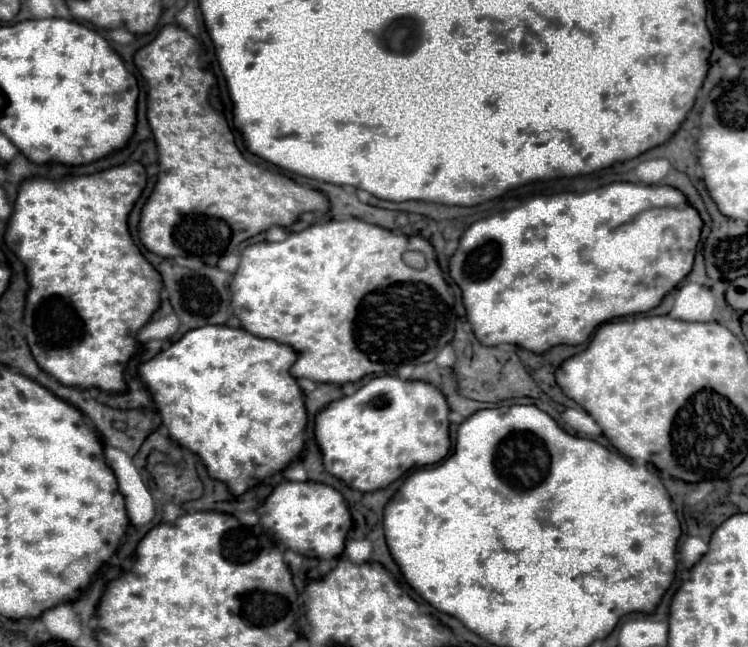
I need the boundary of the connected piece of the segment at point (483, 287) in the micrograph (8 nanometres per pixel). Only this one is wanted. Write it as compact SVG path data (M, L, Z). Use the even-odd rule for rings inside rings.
M614 182L584 194L536 196L508 212L474 222L450 258L450 276L462 288L468 322L472 316L480 344L516 344L542 354L558 344L584 344L600 324L612 318L656 308L690 274L702 228L698 210L672 186Z

